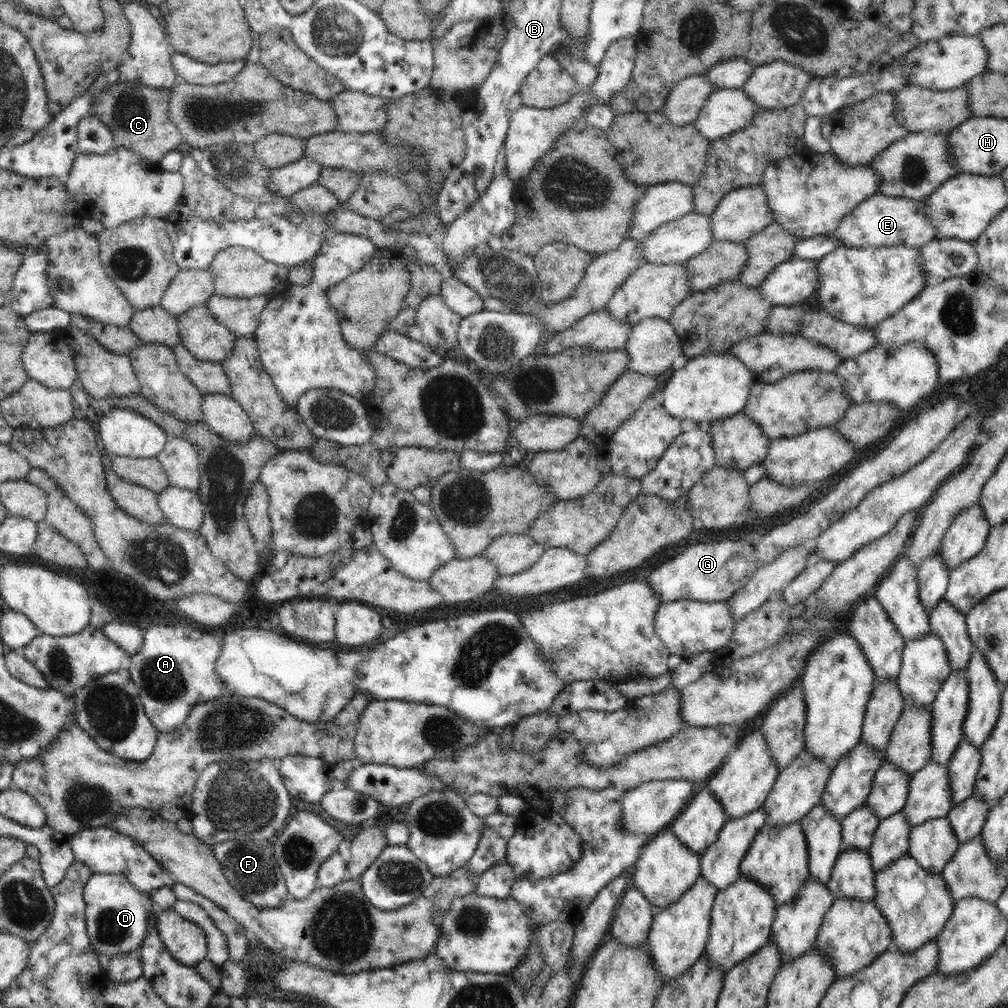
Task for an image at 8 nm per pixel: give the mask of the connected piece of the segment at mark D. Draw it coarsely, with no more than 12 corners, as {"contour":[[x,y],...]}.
{"contour":[[121,874],[84,885],[98,955],[138,951],[158,909]]}

